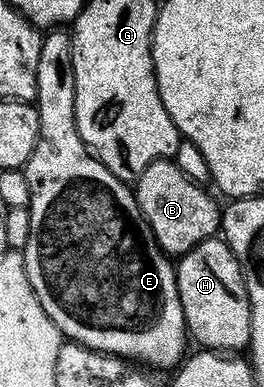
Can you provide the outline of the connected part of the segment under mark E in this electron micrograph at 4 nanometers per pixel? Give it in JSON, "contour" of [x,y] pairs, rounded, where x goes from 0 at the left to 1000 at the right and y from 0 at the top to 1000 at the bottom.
{"contour":[[[197,78],[152,106],[152,137],[144,140],[144,191],[136,194],[136,282],[152,289],[152,364],[129,377],[129,398],[114,398],[87,442],[98,450],[98,470],[114,470],[114,522],[106,525],[114,594],[110,612],[83,643],[91,656],[91,695],[98,718],[189,832],[220,842],[231,871],[261,881],[326,894],[360,910],[394,910],[409,920],[436,920],[473,935],[534,930],[564,953],[652,951],[701,928],[697,879],[705,881],[705,850],[697,842],[697,804],[667,736],[667,682],[625,654],[606,649],[591,618],[576,602],[576,587],[545,568],[530,550],[530,535],[515,519],[515,499],[473,468],[451,465],[386,419],[341,398],[341,385],[311,367],[311,357],[288,333],[280,305],[280,171],[273,168],[273,96],[250,78]]]}

